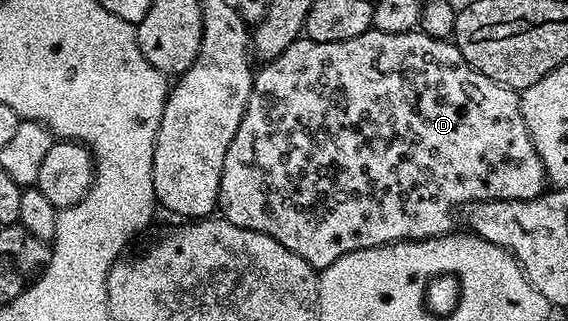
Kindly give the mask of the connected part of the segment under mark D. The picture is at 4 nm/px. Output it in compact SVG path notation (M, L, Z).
M416 28L402 34L391 34L390 32L371 29L367 30L362 36L354 36L354 40L338 40L337 42L315 42L306 36L301 36L290 44L290 48L286 48L286 52L282 52L274 59L265 61L261 66L264 67L261 70L259 67L255 71L252 80L252 91L248 97L246 112L238 124L238 132L234 132L234 140L230 140L230 148L226 148L226 160L222 164L218 210L230 224L238 224L238 228L250 228L254 232L262 232L266 236L278 240L278 244L282 244L286 248L290 248L290 252L302 256L302 260L306 260L306 264L310 264L312 269L317 272L324 270L330 264L334 264L334 260L346 256L346 252L354 252L362 248L374 248L375 246L387 246L390 242L419 242L426 238L437 238L440 234L447 234L453 229L452 209L455 211L468 202L490 201L495 198L536 198L540 194L545 193L546 175L544 173L544 161L538 156L534 144L528 135L526 124L522 120L519 93L509 88L509 86L503 86L486 76L482 76L482 72L478 72L464 59L455 41L426 36L425 34L421 34L419 29Z

